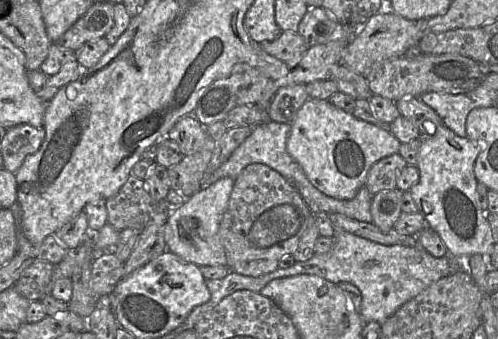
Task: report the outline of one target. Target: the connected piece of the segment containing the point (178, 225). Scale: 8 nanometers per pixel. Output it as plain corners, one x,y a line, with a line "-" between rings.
220,178
188,197
182,205
171,207
165,226
167,250
198,266
228,266
224,248
219,239
219,227
228,207
233,186
233,178

